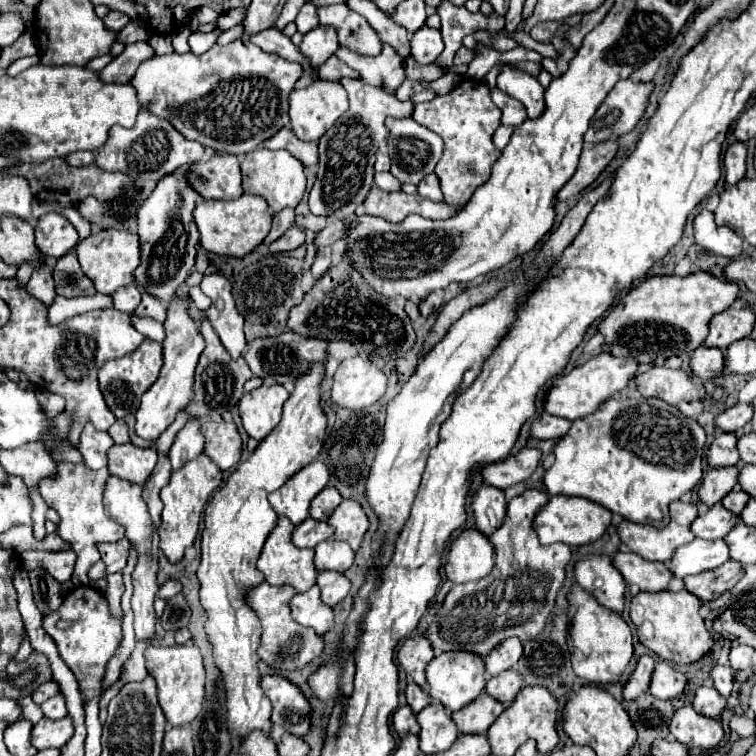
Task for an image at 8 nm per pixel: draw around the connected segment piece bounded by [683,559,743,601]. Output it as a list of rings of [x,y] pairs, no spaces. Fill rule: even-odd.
[[[729,559],[725,565],[719,565],[717,569],[685,577],[683,583],[685,583],[687,591],[691,591],[693,595],[697,595],[703,601],[709,601],[709,599],[715,599],[715,597],[723,595],[725,591],[729,591],[741,579],[741,575],[743,575],[741,563]]]

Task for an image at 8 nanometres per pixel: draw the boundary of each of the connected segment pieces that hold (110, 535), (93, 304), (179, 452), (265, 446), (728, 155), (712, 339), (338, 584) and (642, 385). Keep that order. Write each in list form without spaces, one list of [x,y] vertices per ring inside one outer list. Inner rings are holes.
[[[57,461],[57,473],[51,477],[45,477],[39,481],[39,491],[43,501],[53,507],[61,515],[61,523],[57,527],[57,533],[63,541],[71,545],[71,549],[77,553],[77,563],[75,563],[75,573],[73,573],[73,585],[89,585],[87,571],[91,569],[93,563],[101,559],[99,551],[93,551],[93,545],[99,543],[113,543],[125,537],[125,529],[111,521],[105,511],[103,511],[103,493],[105,485],[109,479],[107,469],[97,469],[89,471],[81,465],[67,463],[67,461]]]
[[[57,295],[53,305],[49,307],[49,321],[51,323],[61,323],[63,319],[69,319],[73,315],[93,311],[93,309],[107,309],[113,307],[113,301],[109,295],[93,295],[93,297],[61,297]]]
[[[189,419],[185,427],[177,433],[175,443],[171,445],[171,451],[169,451],[171,467],[179,469],[185,461],[191,461],[193,457],[197,457],[203,451],[203,445],[205,445],[205,437],[201,433],[201,421]]]
[[[311,363],[307,373],[297,377],[295,389],[289,395],[285,407],[283,407],[283,419],[281,423],[259,443],[259,447],[249,455],[245,463],[241,463],[227,483],[211,497],[205,509],[205,531],[201,537],[201,565],[197,571],[197,577],[201,581],[201,605],[207,611],[209,619],[205,623],[205,631],[209,633],[209,641],[215,649],[215,661],[217,667],[223,673],[225,691],[227,691],[227,725],[235,739],[245,737],[253,729],[271,729],[269,713],[271,705],[269,699],[261,693],[261,675],[257,663],[261,661],[257,657],[257,647],[261,639],[261,621],[257,621],[257,615],[245,605],[245,589],[251,589],[253,585],[259,585],[263,579],[263,573],[255,567],[257,557],[263,549],[265,537],[273,531],[273,525],[277,523],[277,513],[273,513],[273,507],[267,501],[267,495],[273,493],[277,487],[281,487],[289,477],[293,477],[297,471],[301,471],[305,465],[309,465],[323,447],[323,435],[327,427],[327,417],[321,407],[321,381],[325,377],[325,365],[323,363]]]
[[[733,141],[723,157],[723,167],[725,167],[725,181],[729,185],[741,181],[745,177],[745,159],[747,159],[747,147],[739,141]]]
[[[725,309],[709,321],[705,345],[725,351],[733,341],[749,337],[755,325],[755,315],[749,309]]]
[[[319,571],[317,585],[321,589],[321,601],[329,607],[337,605],[349,593],[349,579],[337,571]]]
[[[653,367],[645,373],[635,375],[637,391],[643,397],[659,397],[669,405],[677,405],[679,401],[693,401],[703,399],[705,389],[695,387],[685,371],[667,369],[667,367]]]

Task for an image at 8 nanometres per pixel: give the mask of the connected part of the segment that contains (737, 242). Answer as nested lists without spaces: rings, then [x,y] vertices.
[[[703,209],[695,221],[695,241],[709,253],[723,257],[739,257],[743,251],[743,241],[729,227],[721,227],[715,223],[711,211]]]

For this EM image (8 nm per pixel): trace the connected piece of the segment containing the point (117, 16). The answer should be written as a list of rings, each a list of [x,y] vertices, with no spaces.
[[[111,9],[111,11],[103,17],[103,23],[105,23],[107,29],[119,31],[119,29],[123,29],[123,27],[129,23],[129,17],[127,17],[125,13],[121,13],[121,11],[113,11],[113,9]]]

